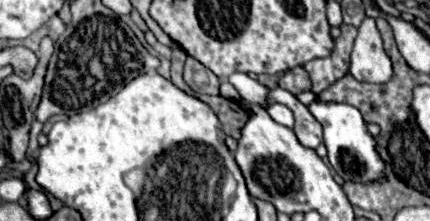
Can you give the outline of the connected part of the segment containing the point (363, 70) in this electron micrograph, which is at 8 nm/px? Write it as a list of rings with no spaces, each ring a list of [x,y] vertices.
[[[364,19],[354,41],[350,75],[366,83],[388,83],[392,79],[392,63],[382,47],[382,37],[374,19]]]

